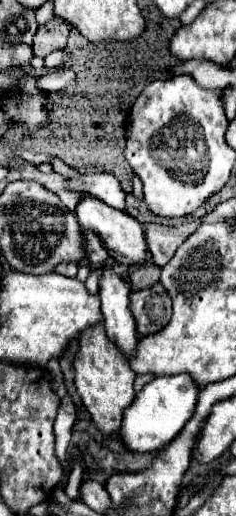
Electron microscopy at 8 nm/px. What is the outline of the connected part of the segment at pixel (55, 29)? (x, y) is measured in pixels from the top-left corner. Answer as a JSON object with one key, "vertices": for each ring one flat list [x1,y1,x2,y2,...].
{"vertices":[[54,17,52,21,48,21,46,25,42,25,42,27,36,31,36,35,34,35,34,45,32,45,34,55,36,55,36,57,46,57,46,55,50,55,50,53,56,51,56,49,66,47,68,33,70,33,70,27,66,25,66,21]]}

